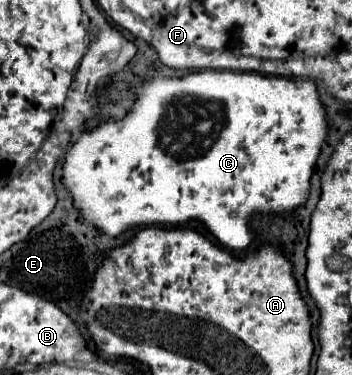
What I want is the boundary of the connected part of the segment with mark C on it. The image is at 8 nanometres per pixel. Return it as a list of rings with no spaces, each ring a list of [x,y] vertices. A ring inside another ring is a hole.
[[[199,71],[199,73],[189,73],[185,77],[157,77],[141,87],[137,87],[137,101],[133,109],[119,121],[103,123],[91,133],[81,133],[77,143],[67,151],[65,155],[65,165],[63,165],[63,183],[73,195],[75,203],[81,209],[83,219],[89,219],[95,227],[99,227],[107,235],[119,235],[133,225],[139,223],[165,223],[165,225],[181,225],[191,219],[205,223],[205,227],[219,239],[219,243],[227,249],[243,251],[251,243],[253,235],[249,229],[249,217],[253,211],[261,213],[285,213],[295,209],[307,199],[309,193],[309,177],[311,169],[315,167],[315,161],[319,157],[321,145],[327,135],[327,117],[325,109],[319,101],[319,93],[315,83],[303,81],[303,79],[285,79],[285,77],[269,77],[269,75],[259,75],[259,73],[231,73],[231,71]]]

